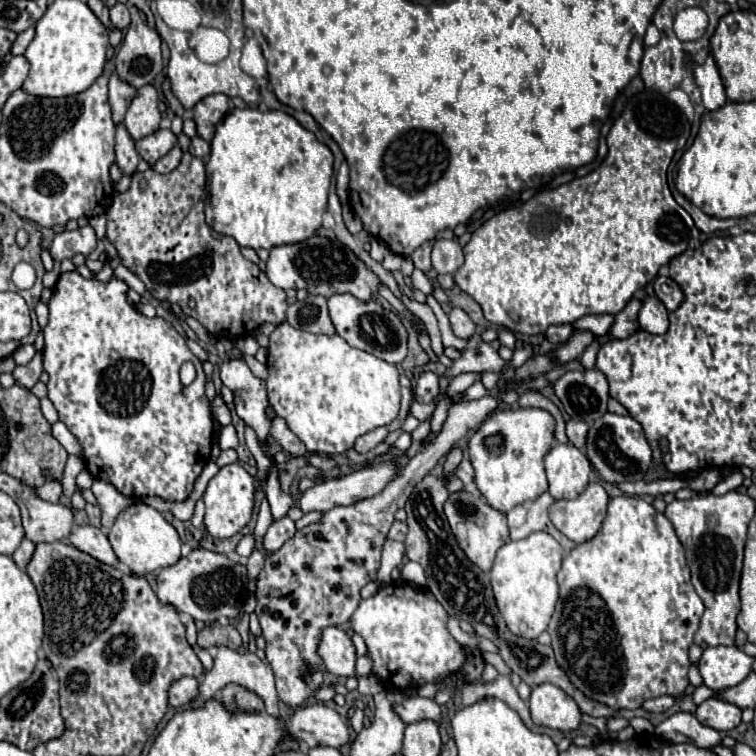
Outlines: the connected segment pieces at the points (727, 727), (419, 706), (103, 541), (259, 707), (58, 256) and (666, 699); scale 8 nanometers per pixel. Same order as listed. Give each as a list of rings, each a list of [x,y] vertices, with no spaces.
[[[711,697],[697,707],[695,717],[717,731],[731,731],[741,723],[741,709],[733,703]]]
[[[419,695],[407,697],[401,703],[393,705],[393,711],[401,717],[403,723],[415,723],[419,719],[441,721],[441,709],[433,699],[423,699]]]
[[[75,525],[71,529],[71,533],[67,535],[65,541],[71,543],[75,549],[79,549],[79,551],[95,557],[101,563],[117,565],[117,559],[115,559],[115,553],[111,551],[111,545],[107,541],[107,535],[101,529],[97,529],[97,527]]]
[[[229,683],[227,687],[223,687],[221,701],[229,711],[265,711],[263,699],[257,693],[241,687],[239,683]]]
[[[85,225],[79,227],[77,231],[63,231],[55,235],[49,253],[53,261],[63,261],[63,259],[71,259],[77,253],[89,255],[91,251],[95,251],[95,247],[97,247],[95,231],[89,225]]]
[[[661,695],[661,697],[655,697],[655,699],[647,699],[643,703],[643,709],[651,711],[651,713],[663,713],[663,711],[671,709],[671,705],[673,705],[673,697],[671,695]]]

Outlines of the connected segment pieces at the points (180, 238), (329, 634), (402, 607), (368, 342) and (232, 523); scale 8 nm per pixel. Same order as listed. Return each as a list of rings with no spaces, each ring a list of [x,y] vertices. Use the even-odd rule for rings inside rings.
[[[183,153],[183,159],[175,171],[169,175],[159,175],[153,169],[143,173],[133,173],[131,187],[125,193],[113,197],[107,215],[107,239],[119,251],[123,265],[131,269],[147,287],[147,291],[167,303],[177,303],[187,317],[197,319],[213,337],[217,339],[237,339],[247,337],[259,329],[261,323],[279,325],[285,321],[287,301],[285,291],[275,287],[255,263],[241,255],[241,247],[235,239],[215,233],[203,217],[205,199],[205,165],[199,157]],[[189,299],[197,301],[197,307],[187,309]]]
[[[327,627],[327,631],[323,631],[319,655],[323,655],[323,661],[329,673],[335,673],[341,677],[357,677],[355,645],[343,629]]]
[[[403,581],[381,587],[379,593],[363,599],[351,617],[353,631],[359,633],[369,647],[373,673],[393,689],[407,689],[425,681],[437,681],[439,677],[463,667],[463,647],[451,637],[445,623],[447,611],[441,603],[435,601],[431,593]]]
[[[333,295],[329,299],[329,315],[339,337],[343,337],[351,347],[367,351],[387,363],[401,363],[407,355],[407,329],[401,317],[381,305],[381,301],[359,301],[353,295]]]
[[[231,463],[219,469],[219,473],[209,481],[203,501],[205,501],[205,527],[215,539],[227,539],[239,533],[251,519],[253,513],[253,493],[255,493],[255,479],[239,465]]]

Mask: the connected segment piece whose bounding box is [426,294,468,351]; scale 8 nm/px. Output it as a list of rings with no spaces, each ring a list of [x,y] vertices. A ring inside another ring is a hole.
[[[430,294],[427,295],[427,304],[431,307],[438,320],[438,326],[442,337],[442,343],[444,348],[453,347],[460,351],[465,349],[468,344],[468,340],[457,338],[450,326],[448,315],[443,311],[439,302],[435,297]]]

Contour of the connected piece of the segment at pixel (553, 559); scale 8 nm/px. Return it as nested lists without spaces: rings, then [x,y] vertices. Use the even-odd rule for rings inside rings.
[[[543,531],[531,533],[529,537],[519,541],[509,541],[497,551],[491,569],[491,587],[501,617],[513,635],[537,639],[547,629],[559,597],[559,585],[555,581],[555,575],[561,567],[561,559],[561,545]]]

